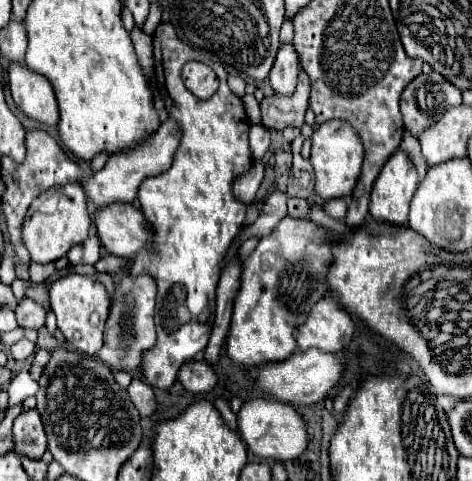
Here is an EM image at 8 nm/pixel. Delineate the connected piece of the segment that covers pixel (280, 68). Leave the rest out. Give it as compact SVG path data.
M283 42L281 48L279 48L279 52L277 52L275 64L271 68L269 82L271 82L271 86L273 86L273 90L277 94L291 94L295 90L297 74L299 74L297 52L295 52L293 44Z

